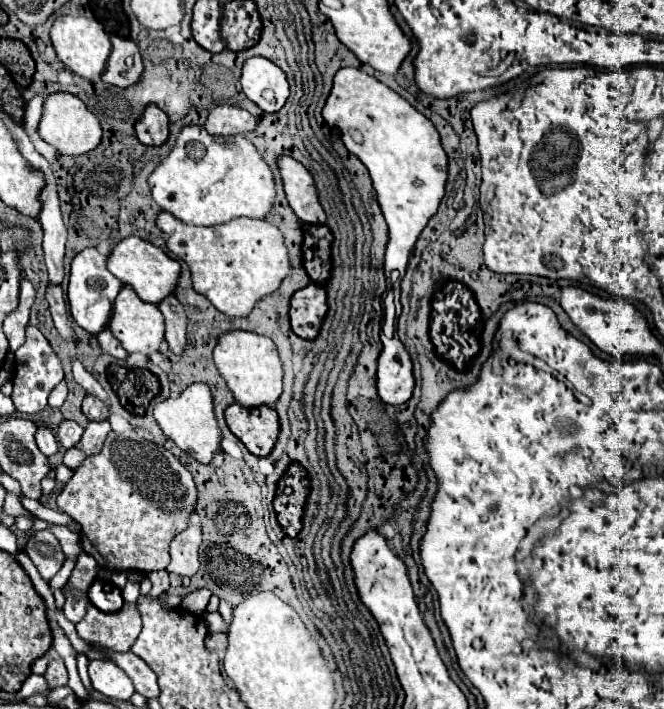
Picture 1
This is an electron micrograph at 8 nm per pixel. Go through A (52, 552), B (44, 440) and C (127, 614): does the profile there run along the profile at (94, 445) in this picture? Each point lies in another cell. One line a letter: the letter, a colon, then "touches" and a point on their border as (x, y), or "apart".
A: apart
B: apart
C: apart

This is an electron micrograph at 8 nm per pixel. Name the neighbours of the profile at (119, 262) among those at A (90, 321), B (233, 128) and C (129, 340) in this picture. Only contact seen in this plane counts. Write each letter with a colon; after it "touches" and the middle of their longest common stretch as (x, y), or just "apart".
A: touches (112, 273)
B: apart
C: touches (139, 296)

